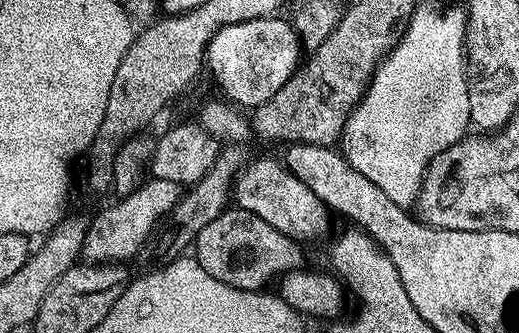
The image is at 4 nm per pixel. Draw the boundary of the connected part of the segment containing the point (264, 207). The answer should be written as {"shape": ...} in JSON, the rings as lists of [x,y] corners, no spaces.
{"shape":[[[276,157],[255,158],[246,163],[235,175],[233,183],[233,202],[245,212],[253,212],[253,216],[261,216],[265,224],[273,224],[277,232],[288,234],[296,240],[303,238],[319,238],[331,226],[332,215],[327,206],[301,180],[297,180]]]}

